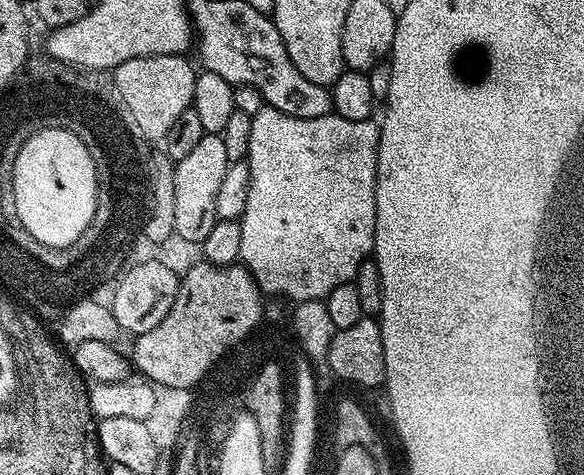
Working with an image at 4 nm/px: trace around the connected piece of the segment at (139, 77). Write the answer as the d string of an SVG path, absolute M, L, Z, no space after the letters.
M155 54L131 58L131 62L123 62L119 67L112 69L111 79L119 99L123 101L123 112L129 118L127 124L132 135L134 132L145 140L159 142L177 121L179 114L193 106L198 69L192 68L187 61L185 56Z

